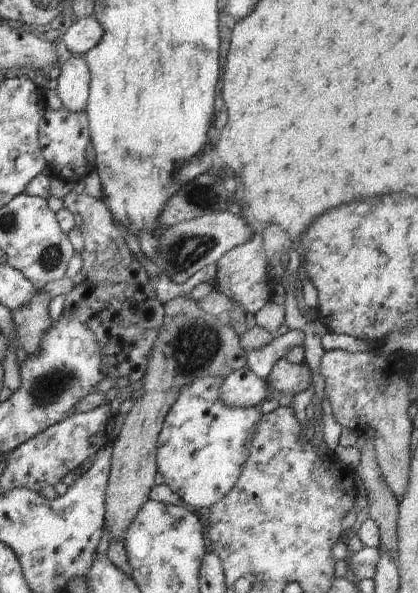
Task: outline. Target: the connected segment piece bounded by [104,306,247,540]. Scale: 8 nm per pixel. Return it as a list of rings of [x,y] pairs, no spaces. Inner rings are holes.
[[[192,306],[185,312],[174,317],[167,317],[162,328],[158,330],[158,336],[152,346],[152,354],[148,357],[148,368],[144,378],[144,395],[136,400],[128,416],[124,427],[114,440],[113,452],[108,474],[108,484],[105,496],[104,530],[107,531],[110,540],[123,540],[126,530],[130,528],[136,514],[142,510],[142,506],[148,502],[149,492],[155,485],[157,470],[157,438],[159,437],[162,424],[170,406],[174,404],[180,387],[194,382],[196,378],[204,376],[228,376],[232,372],[247,368],[245,350],[240,346],[241,337],[236,334],[226,317],[216,317],[206,313],[203,318],[194,318],[191,314]]]

